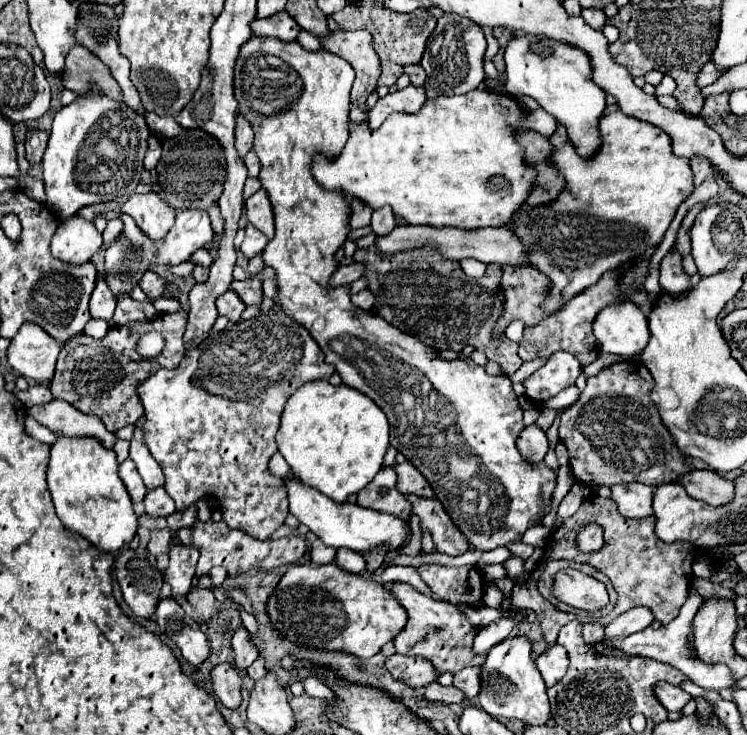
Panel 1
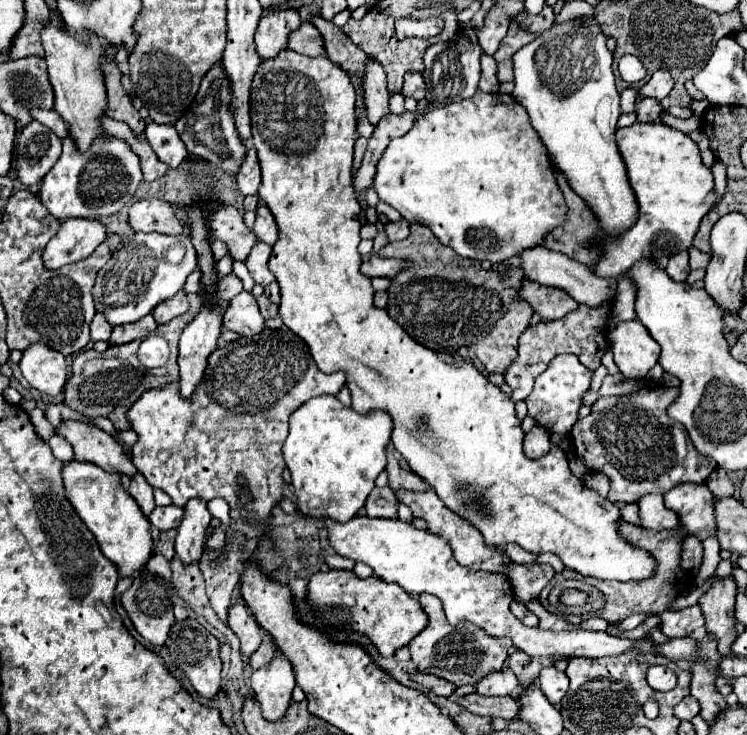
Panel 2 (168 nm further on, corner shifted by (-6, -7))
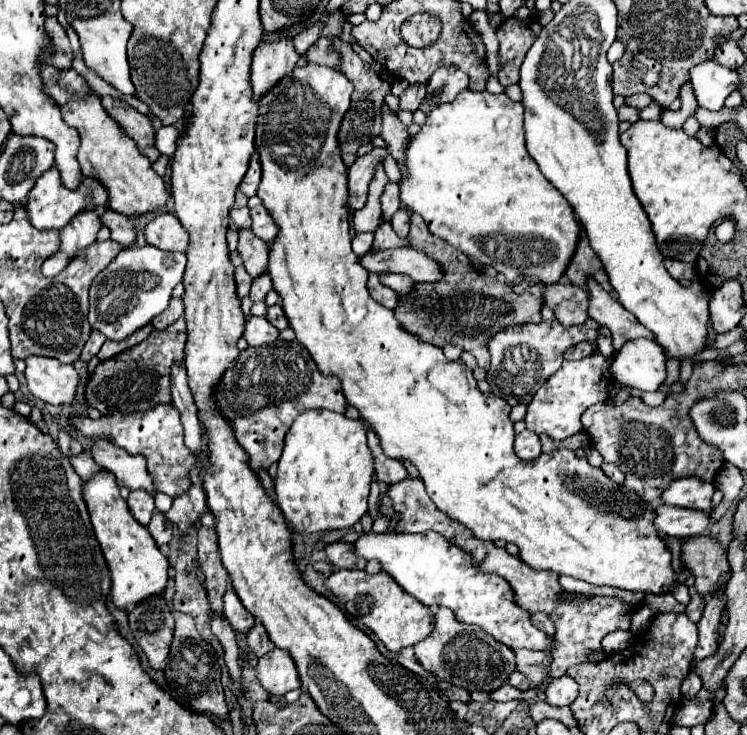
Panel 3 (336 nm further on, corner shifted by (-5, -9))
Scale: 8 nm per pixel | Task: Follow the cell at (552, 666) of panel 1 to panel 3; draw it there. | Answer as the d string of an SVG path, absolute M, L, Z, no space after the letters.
M571 676L553 678L547 686L547 704L551 706L571 706L577 698L577 682Z

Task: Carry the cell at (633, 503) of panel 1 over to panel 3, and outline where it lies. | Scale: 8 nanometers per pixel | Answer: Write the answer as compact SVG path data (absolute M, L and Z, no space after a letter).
M657 506L657 518L655 518L657 530L661 536L671 540L681 540L687 536L697 536L707 530L711 524L711 512L703 510L687 510L679 506Z

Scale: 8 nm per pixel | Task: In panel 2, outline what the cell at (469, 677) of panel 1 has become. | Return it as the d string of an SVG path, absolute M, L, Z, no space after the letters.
M492 672L476 684L476 692L482 696L508 696L518 692L518 678L514 672Z

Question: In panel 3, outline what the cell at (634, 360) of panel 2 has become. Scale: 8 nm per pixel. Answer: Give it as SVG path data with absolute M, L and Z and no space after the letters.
M645 338L627 342L611 364L613 380L627 388L655 392L667 378L665 350Z

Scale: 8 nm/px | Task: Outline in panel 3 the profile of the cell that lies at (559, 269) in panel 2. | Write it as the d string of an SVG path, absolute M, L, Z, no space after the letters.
M595 280L587 284L589 288L589 316L611 330L613 348L619 350L625 342L635 338L655 340L655 334L647 330L631 312L623 310L617 298L607 294Z

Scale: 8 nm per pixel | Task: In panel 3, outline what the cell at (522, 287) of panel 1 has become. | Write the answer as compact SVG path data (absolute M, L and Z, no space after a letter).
M551 284L545 290L545 304L553 308L555 318L563 326L583 324L589 314L589 296L583 288L573 284Z

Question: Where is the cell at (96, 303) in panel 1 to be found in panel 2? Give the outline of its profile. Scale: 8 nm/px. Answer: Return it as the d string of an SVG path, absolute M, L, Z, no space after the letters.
M100 312L94 316L92 324L90 324L90 330L92 330L92 340L98 342L98 340L108 340L110 334L112 334L112 326L108 324L108 320L104 320L104 316L100 316Z

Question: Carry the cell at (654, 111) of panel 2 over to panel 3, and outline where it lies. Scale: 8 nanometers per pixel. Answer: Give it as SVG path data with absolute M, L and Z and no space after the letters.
M621 106L621 108L617 108L617 116L619 116L619 120L621 122L637 122L639 120L639 110L637 108L631 108L631 106Z

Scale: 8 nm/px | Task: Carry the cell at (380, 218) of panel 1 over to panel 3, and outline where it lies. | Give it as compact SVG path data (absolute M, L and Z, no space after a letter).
M397 210L391 218L391 224L393 224L393 230L397 232L399 238L407 238L409 234L409 210Z

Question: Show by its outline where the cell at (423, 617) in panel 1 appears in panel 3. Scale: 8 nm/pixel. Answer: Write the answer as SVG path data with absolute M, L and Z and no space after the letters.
M439 608L439 612L435 614L435 630L413 648L417 660L425 670L429 670L439 680L447 680L469 692L493 692L501 688L507 682L507 676L511 676L517 670L515 654L509 646L497 642L479 626L459 622L455 614L451 614L451 610L447 608Z

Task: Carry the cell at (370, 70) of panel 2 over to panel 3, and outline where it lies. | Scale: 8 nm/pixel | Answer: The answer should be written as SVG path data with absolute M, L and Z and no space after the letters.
M383 106L383 132L381 138L387 142L389 154L395 158L395 162L403 168L403 154L407 150L407 142L411 142L411 136L407 128L401 124L401 120L389 110L389 106Z

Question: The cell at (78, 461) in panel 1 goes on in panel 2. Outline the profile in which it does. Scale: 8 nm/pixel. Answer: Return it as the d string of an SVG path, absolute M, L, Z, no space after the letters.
M70 460L62 468L62 482L66 500L72 504L80 520L84 520L86 528L92 530L102 554L118 566L120 576L138 572L152 554L150 522L138 508L136 500L124 490L120 474L104 472L102 468L96 468L88 462Z

